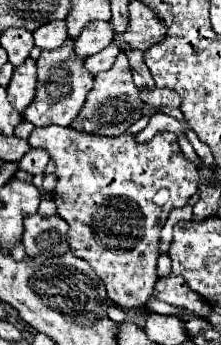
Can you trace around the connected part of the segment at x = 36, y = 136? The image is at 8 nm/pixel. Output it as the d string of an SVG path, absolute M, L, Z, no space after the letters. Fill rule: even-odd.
M34 127L28 137L32 147L46 149L56 163L58 185L52 199L58 207L58 215L70 225L68 245L72 253L92 265L98 277L106 285L108 297L124 309L144 307L158 281L158 243L160 231L172 209L184 207L188 199L198 191L198 169L186 161L178 147L174 133L156 133L150 141L138 143L136 135L124 133L120 137L90 137L70 127Z

